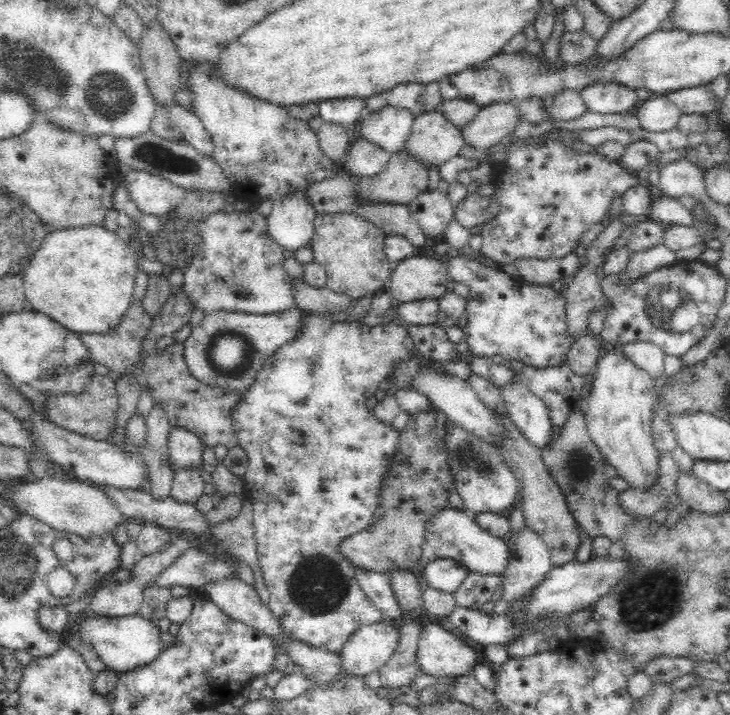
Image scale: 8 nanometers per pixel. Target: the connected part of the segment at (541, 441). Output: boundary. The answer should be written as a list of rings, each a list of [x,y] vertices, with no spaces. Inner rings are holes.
[[[520,381],[500,388],[506,412],[518,430],[539,450],[546,448],[556,436],[548,407],[542,399],[530,392]]]

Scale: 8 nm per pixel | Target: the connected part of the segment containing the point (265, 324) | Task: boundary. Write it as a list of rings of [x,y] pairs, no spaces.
[[[294,306],[288,310],[272,314],[250,314],[236,311],[214,311],[203,316],[192,332],[184,340],[184,360],[190,373],[208,386],[236,389],[239,393],[246,392],[254,382],[256,373],[264,366],[265,360],[271,357],[282,345],[297,337],[301,329],[304,310]]]

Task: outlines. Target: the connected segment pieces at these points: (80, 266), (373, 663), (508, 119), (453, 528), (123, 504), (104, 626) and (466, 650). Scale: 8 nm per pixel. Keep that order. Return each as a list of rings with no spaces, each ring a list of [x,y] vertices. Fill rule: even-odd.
[[[90,224],[54,230],[47,233],[42,246],[34,251],[30,266],[26,267],[26,273],[23,275],[24,294],[32,310],[50,316],[68,330],[83,334],[104,334],[118,326],[133,301],[132,290],[137,276],[137,262],[133,254],[122,235],[106,229],[103,225]]]
[[[384,620],[358,628],[337,652],[341,670],[361,677],[379,672],[397,649],[399,633],[397,624]]]
[[[494,102],[482,106],[478,114],[463,126],[462,139],[476,150],[488,150],[514,133],[519,114],[516,103]]]
[[[452,507],[442,510],[431,519],[427,525],[426,541],[422,546],[422,560],[436,558],[452,558],[458,564],[464,565],[469,572],[480,574],[501,574],[506,570],[509,560],[504,539],[495,538],[476,523],[472,513],[464,513]]]
[[[95,484],[98,489],[102,490],[108,498],[112,498],[112,503],[118,505],[118,509],[122,511],[122,515],[126,520],[141,520],[144,523],[154,524],[158,527],[176,531],[178,533],[186,533],[188,535],[209,534],[212,532],[212,525],[205,522],[205,516],[199,513],[195,505],[180,503],[172,497],[165,500],[156,500],[149,493],[139,490],[117,490],[110,486],[101,486]]]
[[[90,614],[80,621],[79,637],[86,646],[91,646],[98,658],[117,673],[150,664],[163,649],[160,630],[156,624],[137,614],[126,617],[104,617]]]
[[[428,620],[419,634],[416,664],[426,675],[460,676],[477,665],[476,649],[463,642],[448,626],[439,625],[438,620]]]

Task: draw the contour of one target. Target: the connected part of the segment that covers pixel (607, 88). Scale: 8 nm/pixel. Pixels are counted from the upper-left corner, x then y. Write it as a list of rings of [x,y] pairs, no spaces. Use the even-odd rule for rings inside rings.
[[[618,82],[592,84],[580,91],[586,110],[600,114],[625,113],[640,101],[634,87],[623,86]]]

